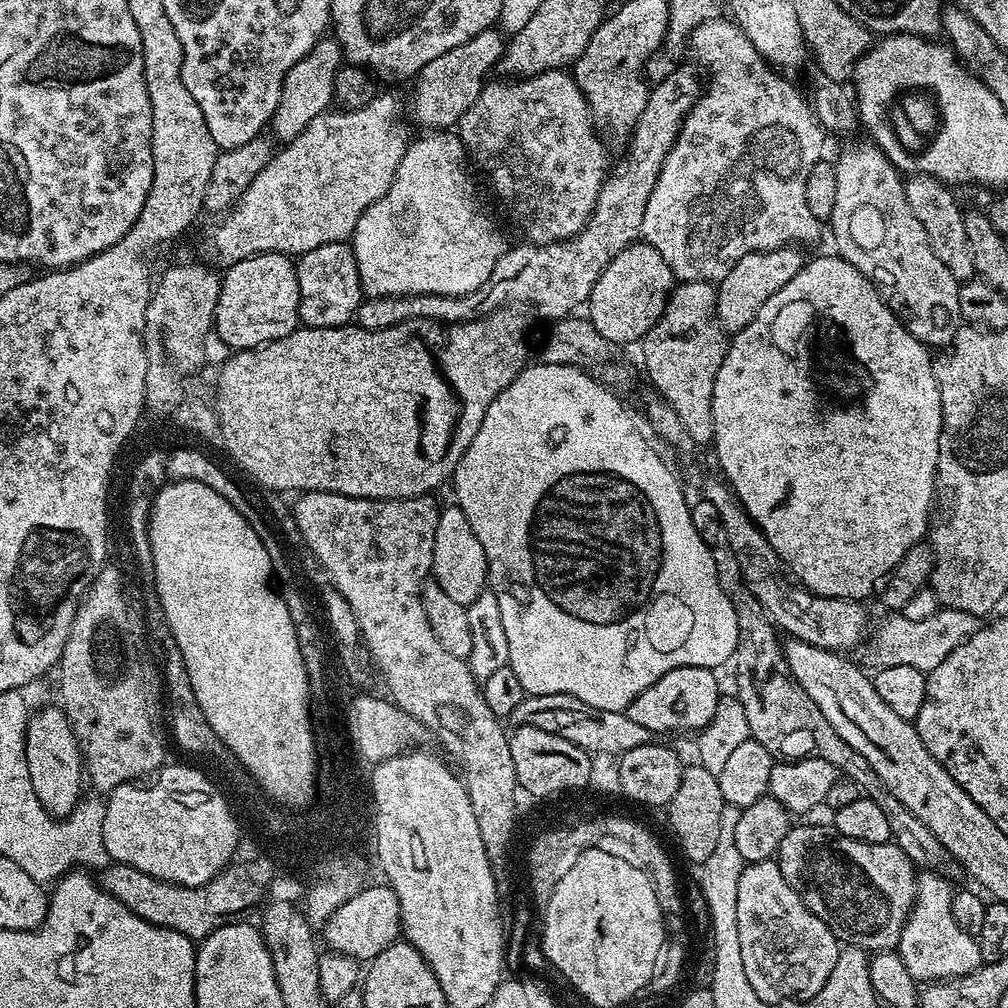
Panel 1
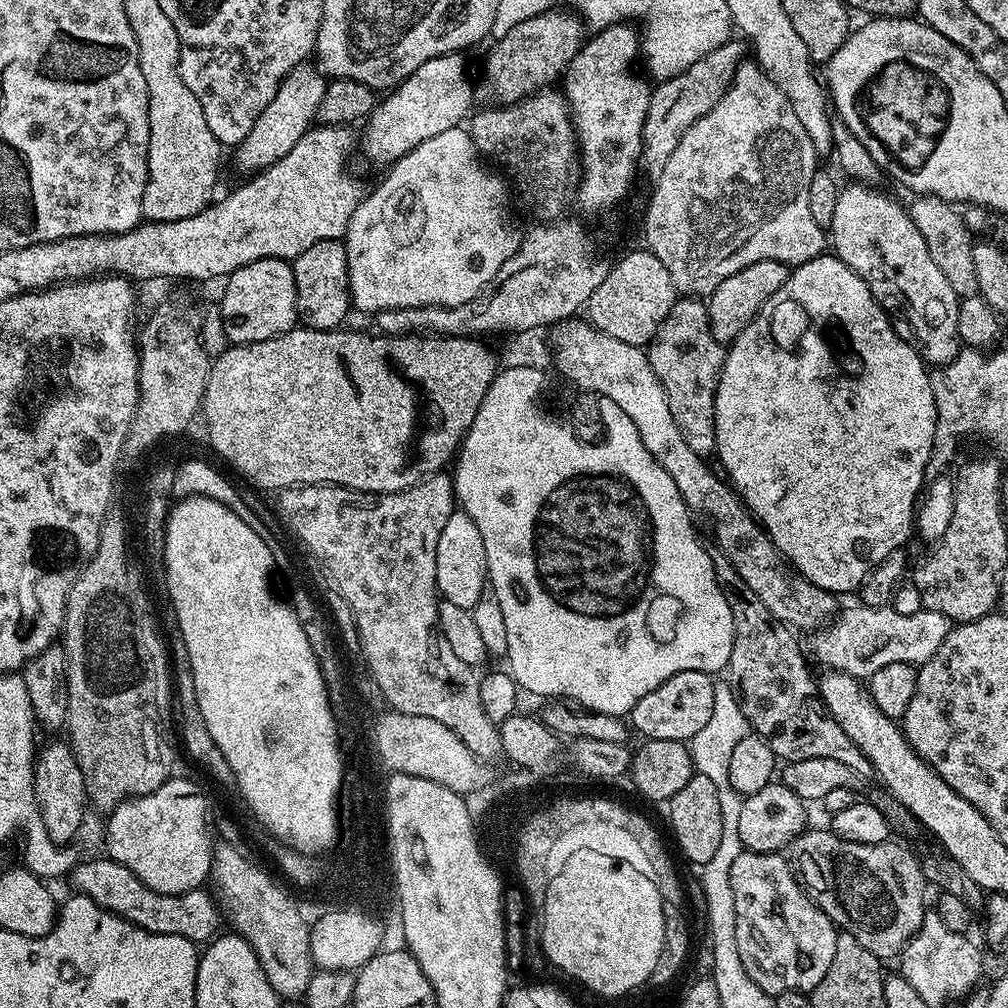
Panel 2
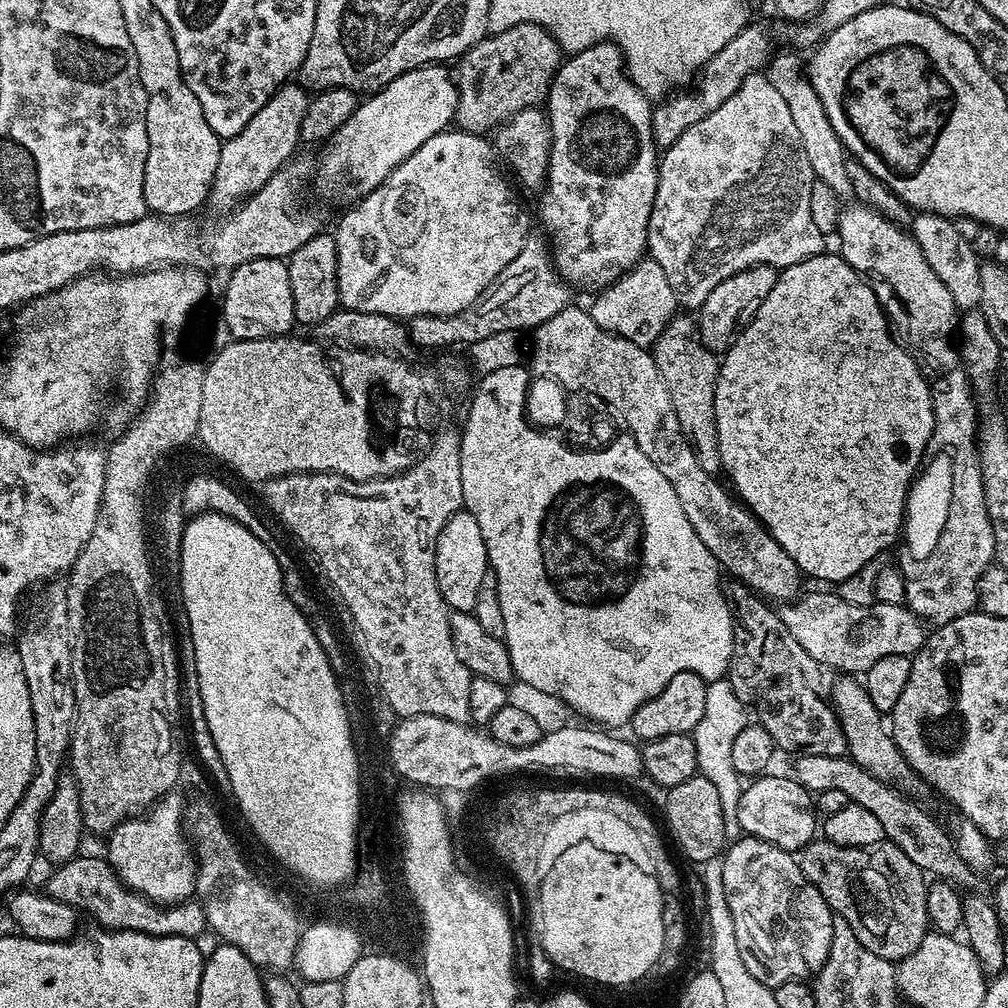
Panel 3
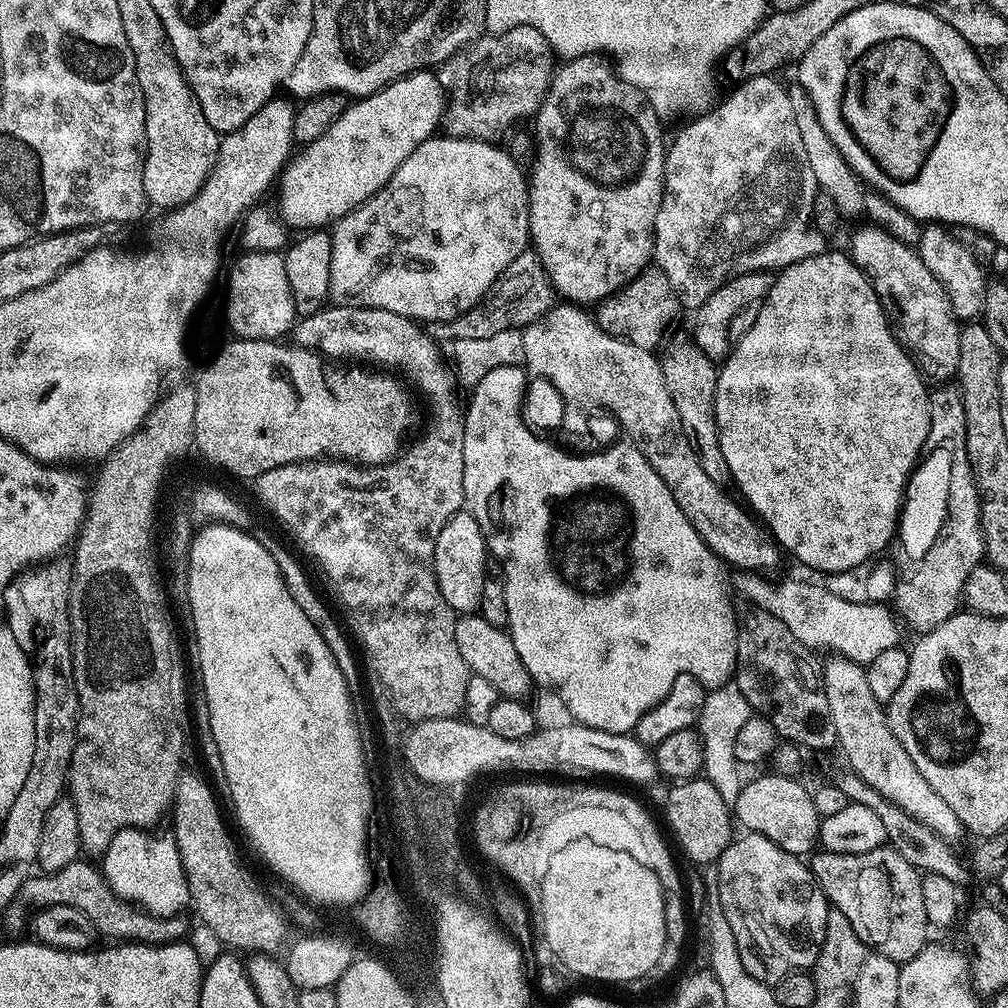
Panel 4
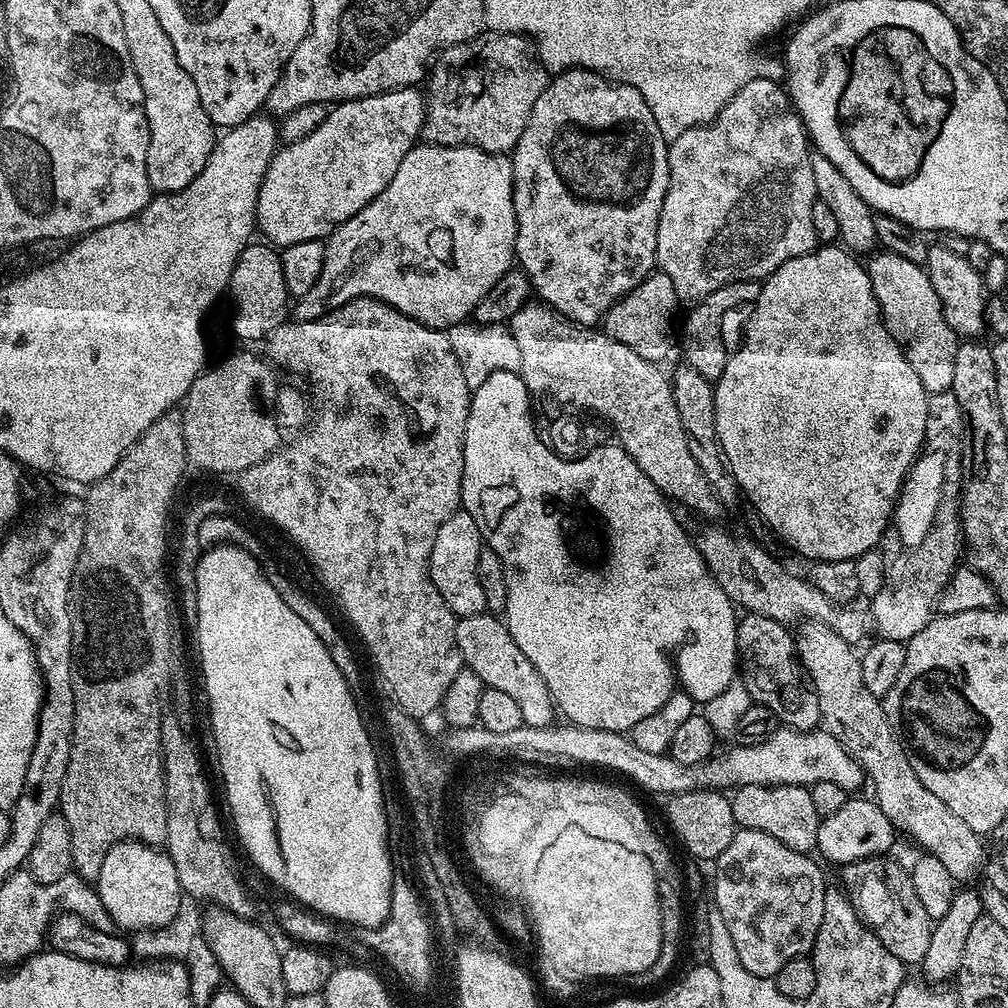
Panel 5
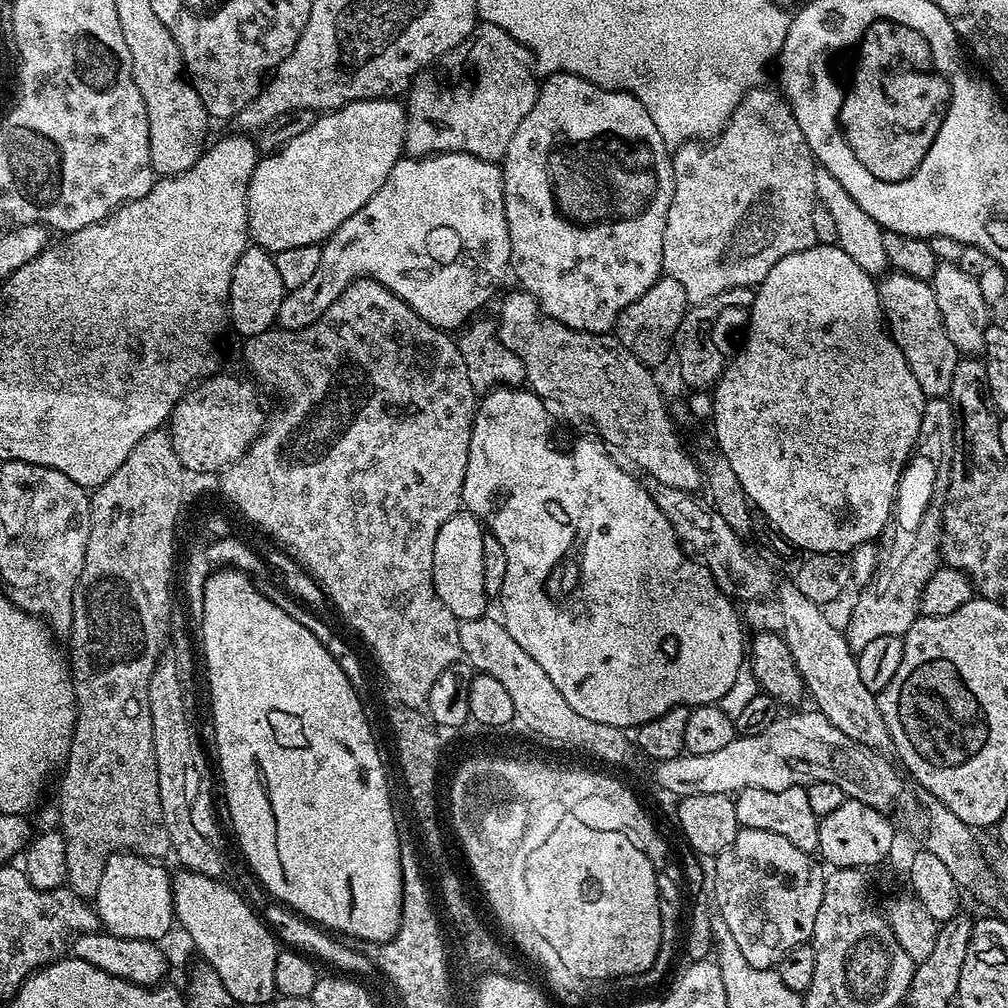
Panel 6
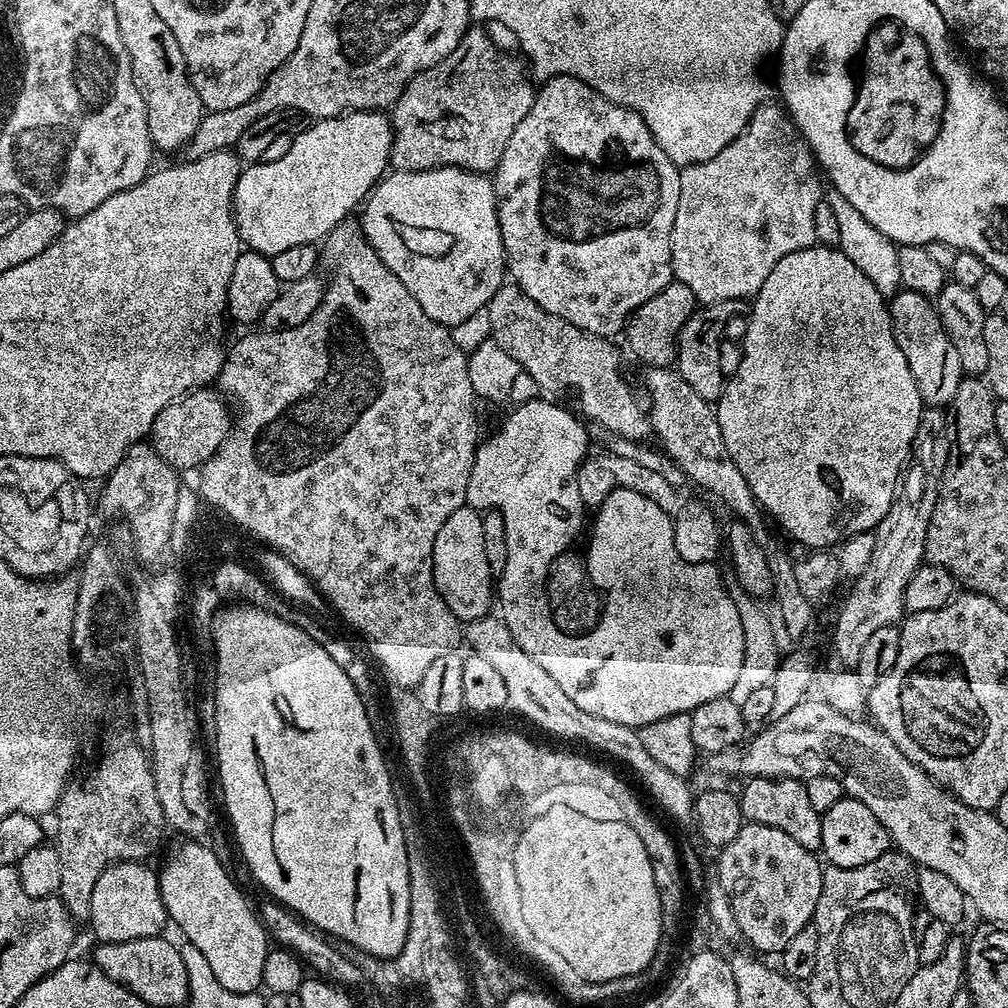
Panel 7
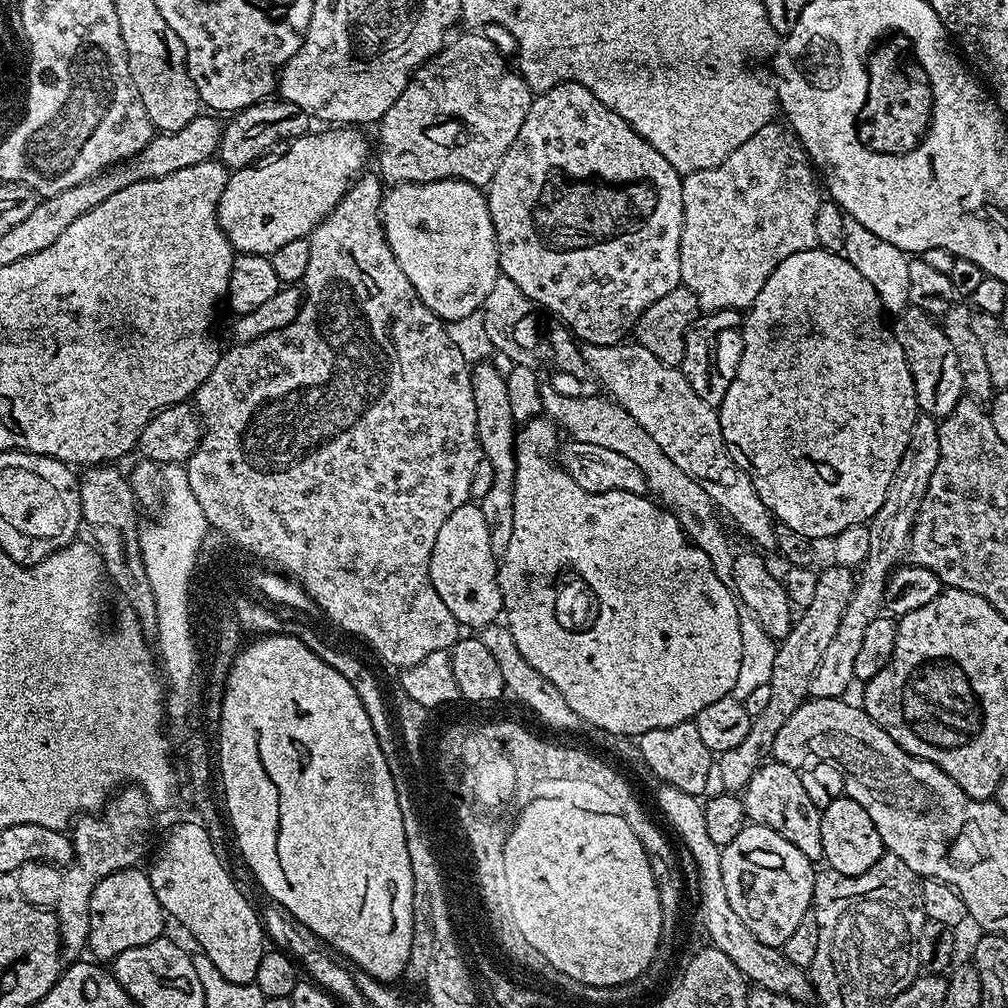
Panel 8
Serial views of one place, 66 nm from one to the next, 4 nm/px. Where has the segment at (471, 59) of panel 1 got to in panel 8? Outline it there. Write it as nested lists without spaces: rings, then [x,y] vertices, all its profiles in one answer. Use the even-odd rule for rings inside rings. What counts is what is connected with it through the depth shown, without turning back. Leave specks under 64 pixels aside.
[[[332,126],[324,131],[328,132],[295,137],[287,145],[288,152],[281,156],[273,155],[247,168],[235,169],[229,175],[216,213],[220,228],[237,253],[271,257],[278,246],[311,236],[316,225],[327,218],[328,212],[334,210],[336,203],[352,187],[352,181],[365,171],[364,163],[370,160],[370,152],[368,156],[368,140],[360,133],[363,131],[359,127]]]

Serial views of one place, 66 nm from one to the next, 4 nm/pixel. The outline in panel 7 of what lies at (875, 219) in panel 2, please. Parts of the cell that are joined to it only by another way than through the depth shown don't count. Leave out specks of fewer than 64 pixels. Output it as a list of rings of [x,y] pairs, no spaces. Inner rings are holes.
[[[901,290],[891,297],[888,304],[888,317],[892,319],[892,333],[902,350],[906,354],[906,362],[910,366],[910,374],[914,374],[914,382],[918,386],[918,394],[929,408],[944,408],[958,394],[958,386],[965,375],[958,362],[958,353],[954,351],[954,342],[944,332],[940,315],[936,313],[936,305],[931,299],[917,292]]]

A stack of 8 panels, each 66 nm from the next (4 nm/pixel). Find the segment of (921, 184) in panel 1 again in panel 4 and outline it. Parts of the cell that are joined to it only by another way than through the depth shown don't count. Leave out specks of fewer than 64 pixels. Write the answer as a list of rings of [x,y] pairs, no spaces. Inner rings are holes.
[[[939,222],[929,223],[924,228],[918,251],[922,262],[926,262],[926,270],[930,270],[934,278],[938,278],[950,302],[950,310],[961,321],[968,322],[983,313],[990,280],[984,277],[985,265],[974,262],[974,254],[970,254],[968,244],[960,241],[952,232],[955,231],[949,230]]]

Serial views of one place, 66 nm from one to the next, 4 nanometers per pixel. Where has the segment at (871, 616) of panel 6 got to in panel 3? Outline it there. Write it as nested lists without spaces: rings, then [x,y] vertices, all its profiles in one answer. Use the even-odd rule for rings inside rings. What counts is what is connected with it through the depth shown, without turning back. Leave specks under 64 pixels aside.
[[[957,366],[951,372],[937,375],[930,387],[934,414],[932,444],[937,449],[947,450],[952,457],[954,490],[950,494],[946,530],[942,530],[942,538],[938,538],[934,554],[923,561],[921,568],[924,569],[913,580],[907,581],[903,603],[921,620],[939,626],[977,607],[976,584],[986,569],[993,567],[996,543],[984,501],[984,484],[980,480],[980,453],[976,443],[978,400],[972,385],[968,383],[963,367]]]

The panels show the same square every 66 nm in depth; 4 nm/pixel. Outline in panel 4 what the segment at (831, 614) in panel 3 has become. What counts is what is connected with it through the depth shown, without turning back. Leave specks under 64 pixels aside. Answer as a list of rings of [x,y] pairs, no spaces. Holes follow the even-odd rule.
[[[740,570],[735,575],[736,588],[744,595],[743,599],[786,622],[790,634],[809,650],[833,648],[833,653],[867,666],[882,654],[882,650],[890,650],[901,643],[900,632],[896,629],[897,617],[883,603],[846,602],[838,598],[838,594],[830,594],[823,583],[807,584],[804,580],[784,580],[775,588],[756,570]]]

